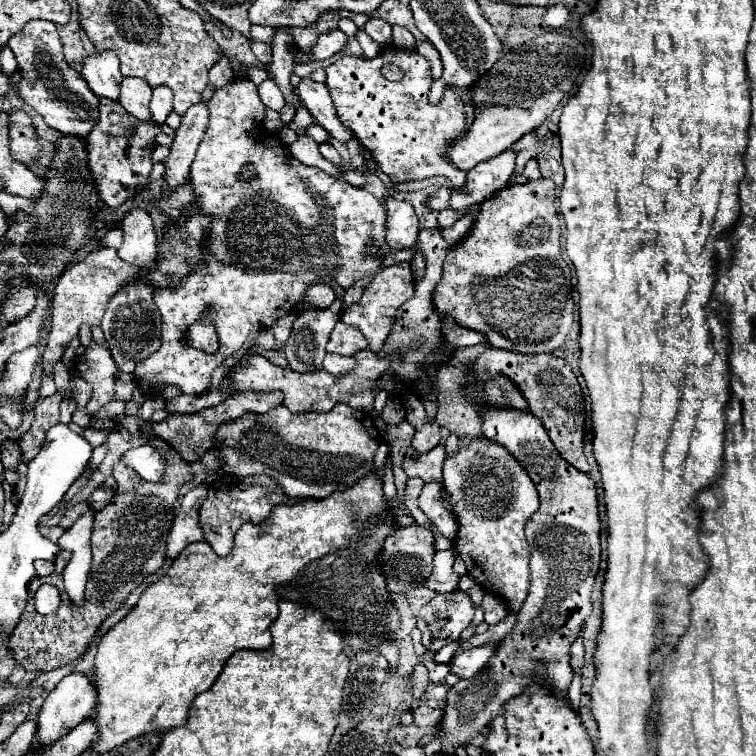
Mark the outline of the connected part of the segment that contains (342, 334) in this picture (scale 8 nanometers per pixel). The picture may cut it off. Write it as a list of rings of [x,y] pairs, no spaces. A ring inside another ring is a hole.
[[[339,321],[331,333],[331,339],[327,343],[327,351],[329,353],[337,353],[337,355],[353,355],[361,349],[367,349],[369,343],[363,337],[363,333],[353,327],[353,325],[345,325],[343,321]]]

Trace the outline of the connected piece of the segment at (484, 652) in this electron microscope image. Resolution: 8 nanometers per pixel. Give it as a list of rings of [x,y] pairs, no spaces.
[[[483,645],[483,647],[455,653],[453,659],[449,661],[451,673],[455,673],[459,679],[475,677],[485,667],[485,661],[489,661],[493,649],[495,649],[495,645]]]

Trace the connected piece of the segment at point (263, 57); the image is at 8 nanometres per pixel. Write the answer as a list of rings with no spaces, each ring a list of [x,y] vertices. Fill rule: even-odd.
[[[253,41],[253,43],[251,43],[251,49],[253,49],[253,53],[257,55],[257,59],[259,59],[261,63],[269,63],[269,61],[271,61],[271,47],[269,47],[267,43]]]

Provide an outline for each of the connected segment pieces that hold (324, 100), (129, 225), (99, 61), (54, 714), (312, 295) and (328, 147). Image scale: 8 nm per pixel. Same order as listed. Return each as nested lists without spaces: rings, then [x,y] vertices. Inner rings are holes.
[[[309,77],[301,79],[297,87],[297,95],[301,103],[309,109],[309,113],[315,117],[315,121],[331,133],[333,139],[347,143],[353,139],[353,133],[339,121],[337,109],[333,105],[333,99],[329,95],[329,89],[325,83],[315,83]]]
[[[133,209],[129,215],[123,217],[121,229],[123,247],[117,251],[119,257],[139,269],[153,269],[157,259],[157,237],[151,217],[141,209]]]
[[[93,53],[85,57],[83,79],[97,97],[119,101],[119,85],[123,77],[119,71],[119,57],[115,53]]]
[[[71,673],[67,677],[61,679],[61,683],[47,695],[41,711],[39,711],[39,717],[37,717],[37,733],[35,733],[35,745],[37,747],[47,747],[51,745],[53,741],[61,739],[63,735],[67,735],[71,729],[75,729],[75,725],[83,723],[91,711],[93,711],[93,705],[95,705],[95,695],[97,691],[93,689],[93,679],[89,675],[83,675],[83,673]]]
[[[313,281],[313,285],[307,291],[309,291],[309,295],[305,295],[305,301],[301,301],[301,303],[313,305],[313,307],[329,307],[335,299],[335,291],[329,285],[325,285],[323,281]]]
[[[330,143],[319,144],[319,151],[328,161],[335,163],[336,165],[341,165],[341,156]]]

